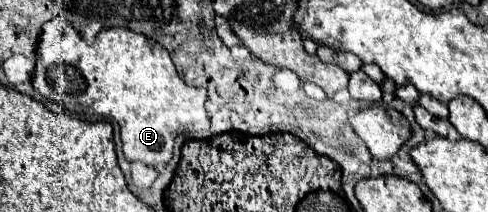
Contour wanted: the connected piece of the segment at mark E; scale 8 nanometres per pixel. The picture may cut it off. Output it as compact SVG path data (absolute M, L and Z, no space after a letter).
M59 17L45 23L39 45L37 45L37 67L35 67L35 75L33 75L33 87L41 97L57 101L67 111L75 111L79 105L93 107L95 111L105 111L105 119L113 119L111 124L118 164L128 185L132 183L129 161L131 163L139 161L149 167L165 165L173 157L171 149L173 149L173 141L179 133L195 131L197 127L209 129L209 115L205 111L207 91L203 87L189 87L177 75L169 53L157 41L153 41L145 35L133 33L125 27L103 29L97 33L95 43L89 45L81 39L81 35L75 31L75 27L71 23L59 19Z

